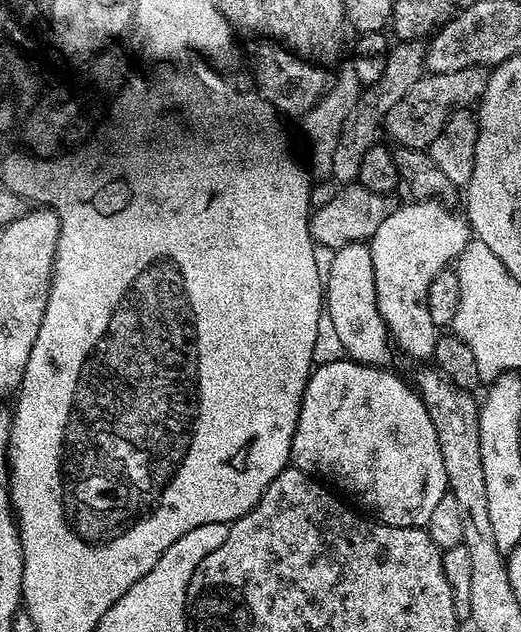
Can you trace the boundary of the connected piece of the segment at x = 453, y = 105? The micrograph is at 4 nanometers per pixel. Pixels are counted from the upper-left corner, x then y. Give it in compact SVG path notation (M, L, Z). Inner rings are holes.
M470 66L454 74L425 74L411 86L406 96L384 118L383 131L388 131L387 139L401 148L427 149L444 132L444 127L453 112L475 105L486 90L488 77L485 69Z

